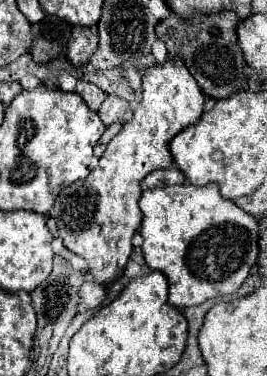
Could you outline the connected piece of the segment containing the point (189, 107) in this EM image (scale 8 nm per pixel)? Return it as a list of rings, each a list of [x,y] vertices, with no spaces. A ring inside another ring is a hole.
[[[171,59],[147,69],[141,97],[133,121],[125,123],[121,133],[109,141],[99,165],[89,177],[65,187],[61,195],[57,195],[53,207],[59,237],[71,253],[87,261],[87,271],[99,285],[119,281],[129,261],[131,239],[143,219],[139,209],[139,197],[143,193],[139,187],[141,179],[151,171],[169,169],[173,165],[173,155],[169,151],[171,139],[185,127],[195,125],[205,105],[205,95],[199,91],[199,85],[181,59]]]

